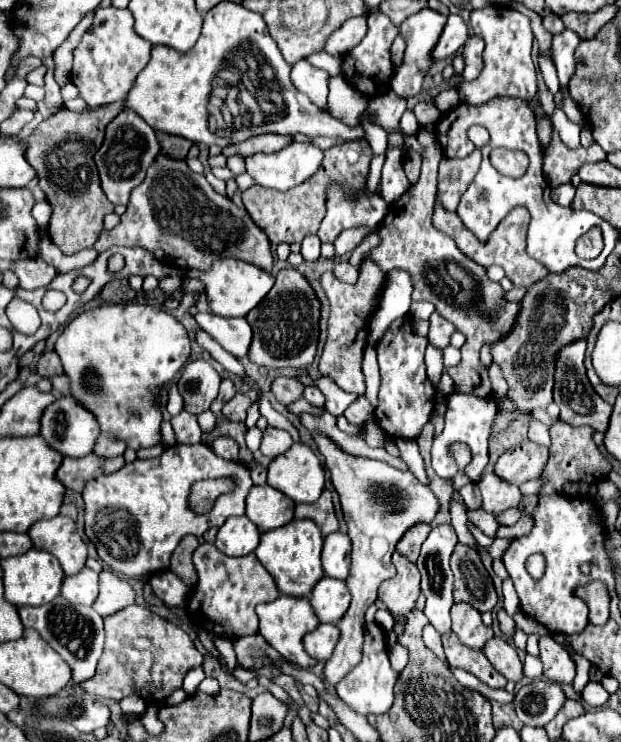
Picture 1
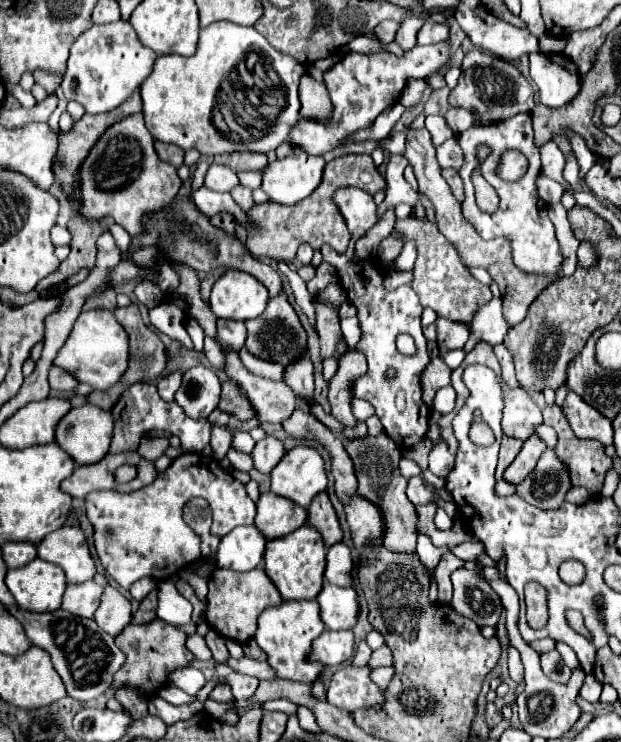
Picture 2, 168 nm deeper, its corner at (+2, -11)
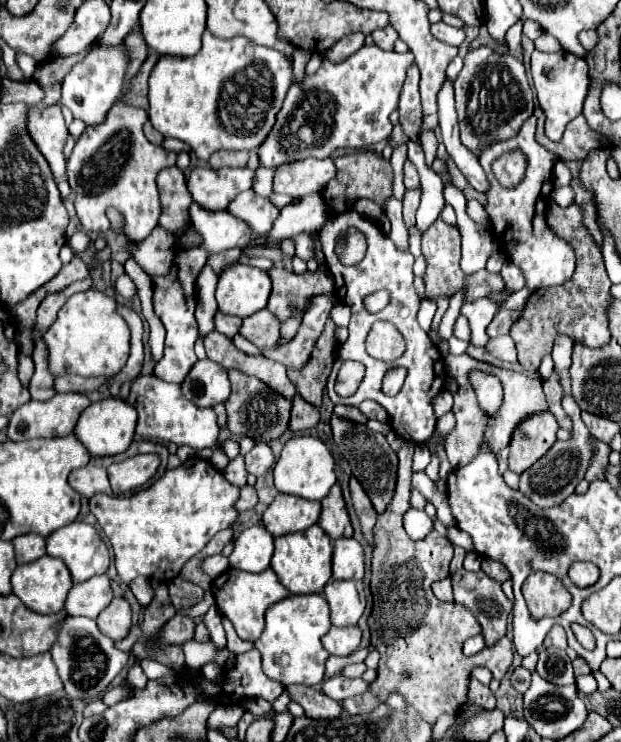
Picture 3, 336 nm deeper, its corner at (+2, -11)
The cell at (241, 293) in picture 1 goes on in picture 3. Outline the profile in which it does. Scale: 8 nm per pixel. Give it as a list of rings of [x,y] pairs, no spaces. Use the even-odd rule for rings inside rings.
[[[233,264],[219,276],[215,298],[223,314],[247,318],[267,306],[269,292],[271,280],[267,272],[247,264]]]

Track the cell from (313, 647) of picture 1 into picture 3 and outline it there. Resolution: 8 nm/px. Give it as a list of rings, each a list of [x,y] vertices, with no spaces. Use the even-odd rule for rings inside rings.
[[[359,626],[353,628],[331,628],[323,636],[323,648],[333,656],[351,656],[361,642]]]

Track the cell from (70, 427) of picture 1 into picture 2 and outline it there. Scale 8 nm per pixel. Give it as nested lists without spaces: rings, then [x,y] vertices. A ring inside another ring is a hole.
[[[83,404],[79,408],[73,408],[67,416],[61,418],[61,422],[57,424],[55,442],[65,452],[69,452],[69,456],[77,464],[95,464],[109,452],[111,438],[113,438],[113,414],[95,404]]]

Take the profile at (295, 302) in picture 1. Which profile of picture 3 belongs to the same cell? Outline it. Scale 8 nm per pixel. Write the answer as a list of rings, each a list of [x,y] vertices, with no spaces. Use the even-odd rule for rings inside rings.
[[[263,308],[261,312],[255,312],[243,320],[239,334],[257,348],[277,348],[281,340],[281,322],[267,308]]]

